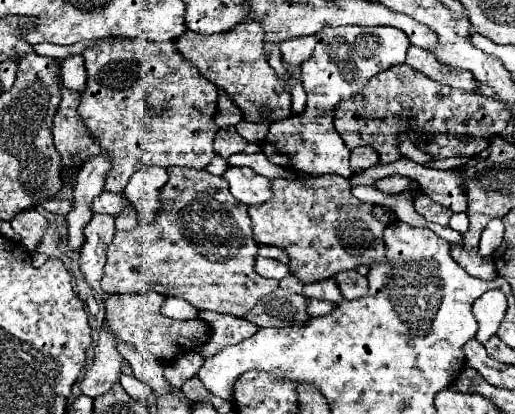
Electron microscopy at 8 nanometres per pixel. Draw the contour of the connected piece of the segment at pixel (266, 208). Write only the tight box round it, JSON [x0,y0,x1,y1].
[250,171,386,283]

